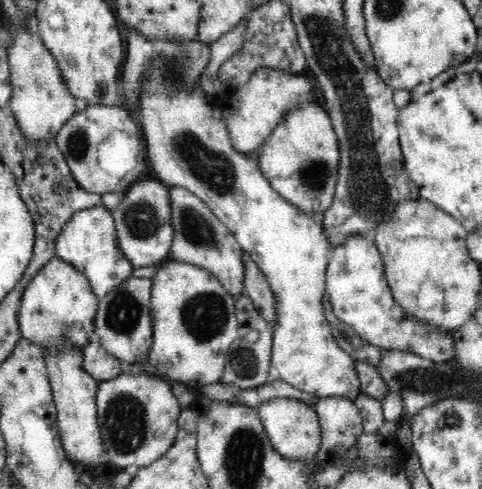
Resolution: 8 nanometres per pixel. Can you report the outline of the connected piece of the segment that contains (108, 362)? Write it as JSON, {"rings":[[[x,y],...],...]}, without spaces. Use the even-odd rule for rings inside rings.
{"rings":[[[94,335],[83,349],[84,369],[98,382],[108,381],[122,374],[122,362],[112,357]]]}

